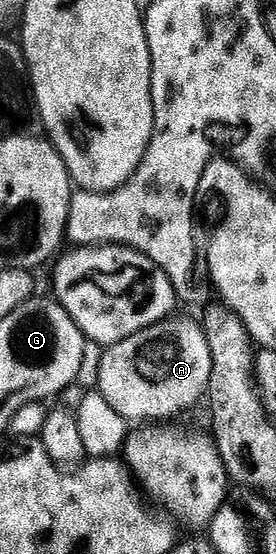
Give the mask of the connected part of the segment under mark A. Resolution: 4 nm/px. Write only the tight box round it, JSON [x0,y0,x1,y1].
[96,320,212,424]

